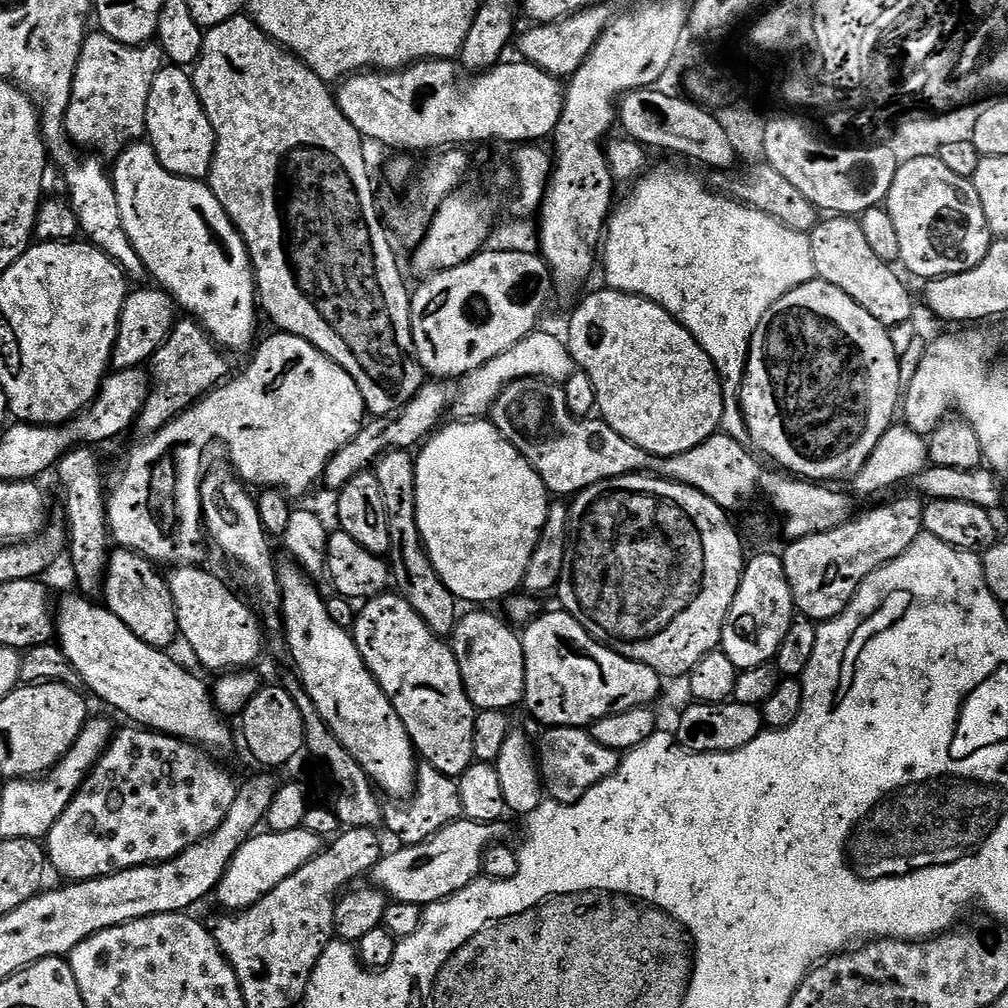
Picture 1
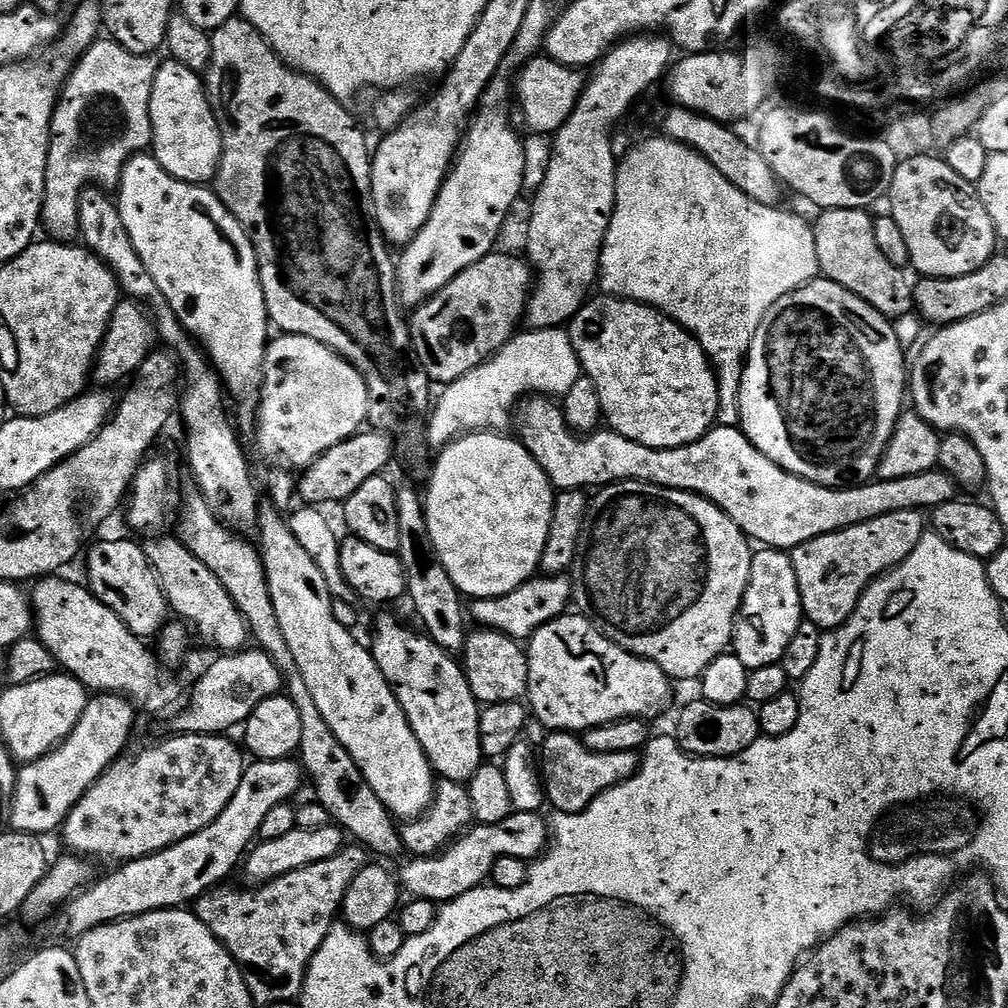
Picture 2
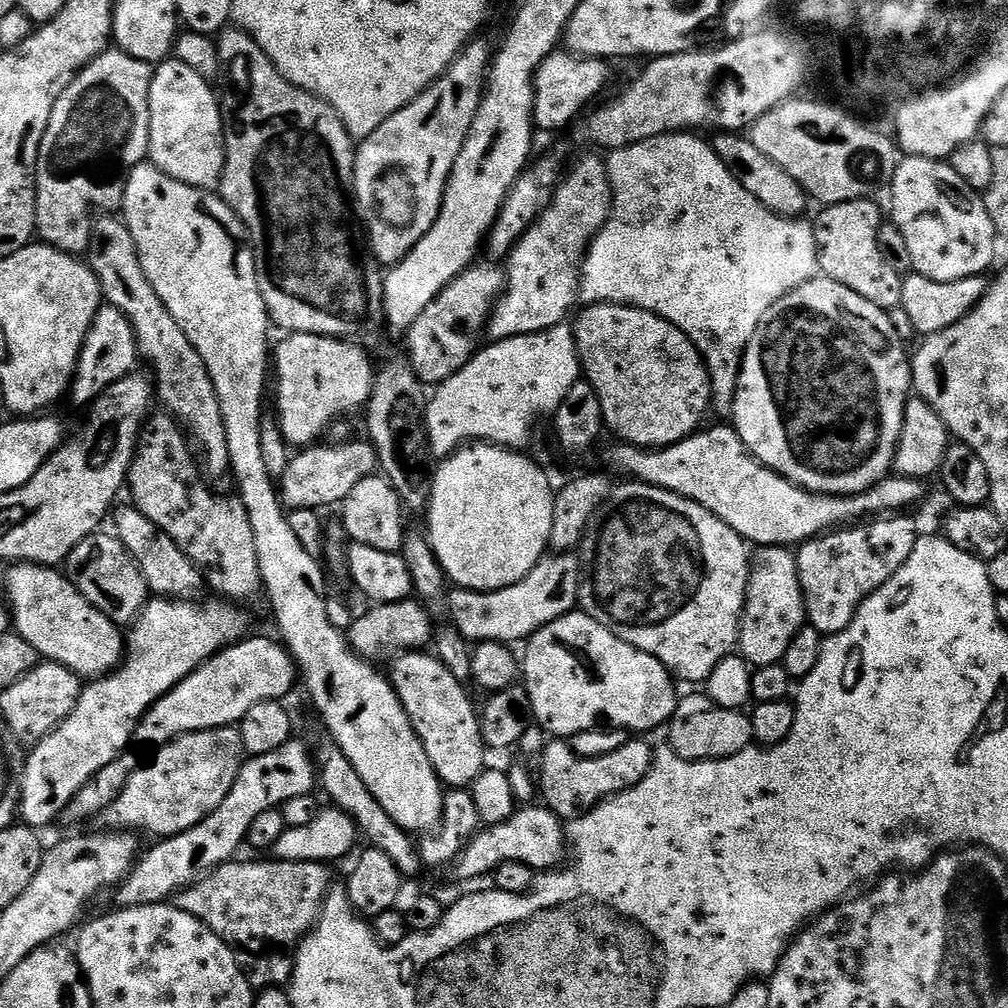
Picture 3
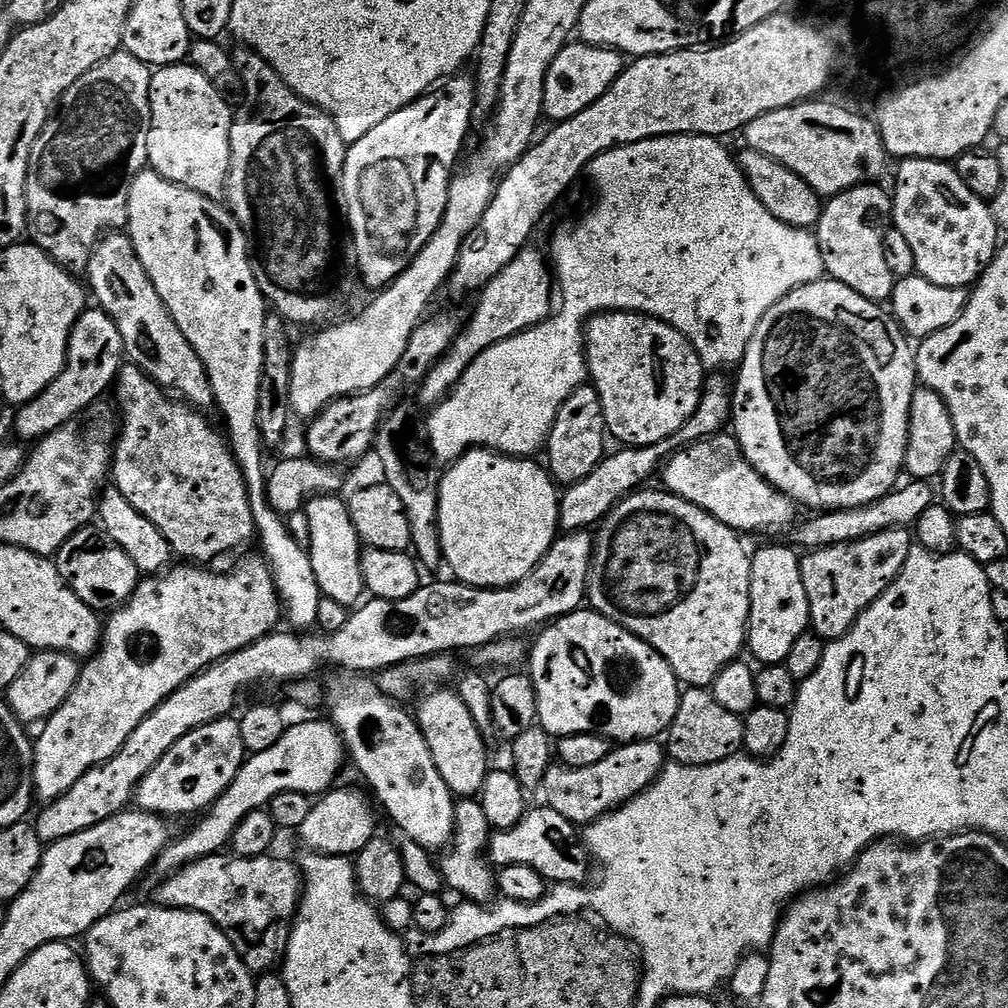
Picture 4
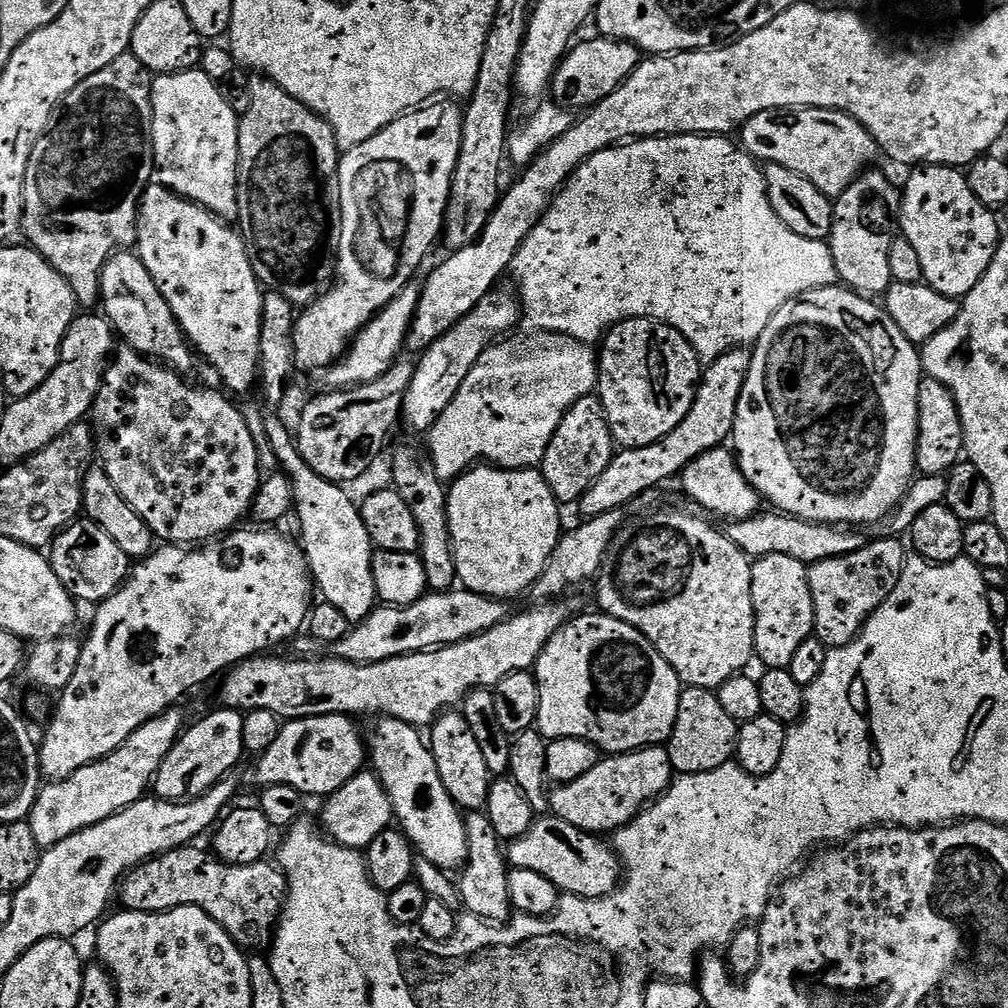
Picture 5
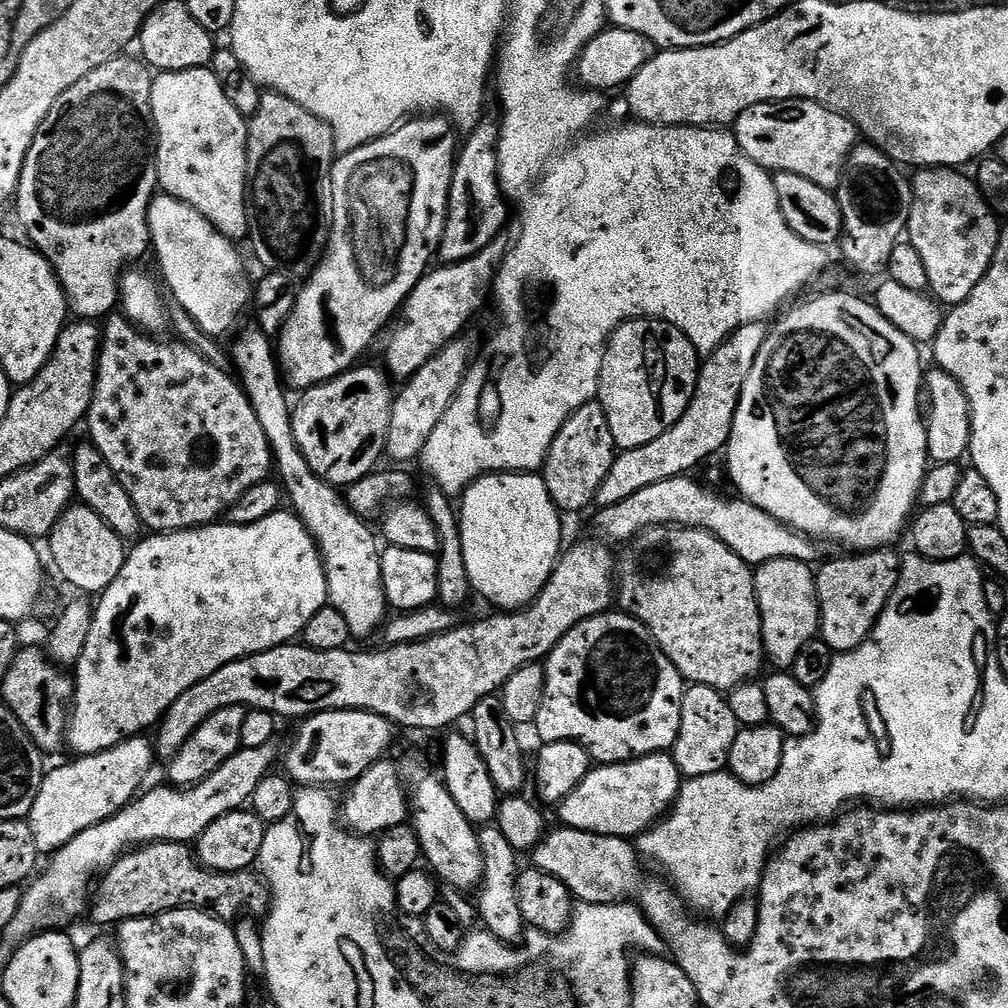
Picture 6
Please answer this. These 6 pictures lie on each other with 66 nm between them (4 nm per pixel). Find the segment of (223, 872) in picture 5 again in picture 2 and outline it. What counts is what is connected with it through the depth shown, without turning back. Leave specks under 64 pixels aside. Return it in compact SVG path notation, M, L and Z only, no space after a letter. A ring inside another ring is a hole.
M345 846L340 852L334 854L330 858L326 858L322 862L314 862L310 866L302 866L298 870L290 870L290 874L282 874L275 876L273 880L265 880L259 886L248 886L252 888L228 888L229 886L217 886L204 893L194 902L194 911L196 917L210 930L210 934L214 934L214 938L218 938L218 942L224 944L224 948L232 957L235 958L237 964L243 966L244 981L252 995L252 1001L257 1006L264 1004L284 1004L287 1000L295 1001L299 997L300 991L304 989L304 979L308 973L308 963L311 962L314 954L318 950L318 946L322 946L322 942L332 932L334 925L340 916L340 903L344 901L346 890L350 886L350 882L354 882L354 874L358 874L358 870L362 870L370 863L370 852L363 846Z

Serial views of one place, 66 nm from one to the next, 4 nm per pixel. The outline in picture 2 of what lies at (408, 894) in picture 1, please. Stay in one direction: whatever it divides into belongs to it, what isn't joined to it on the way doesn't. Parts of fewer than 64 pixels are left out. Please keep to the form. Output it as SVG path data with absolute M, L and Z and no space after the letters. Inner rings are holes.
M511 811L509 816L493 824L477 823L460 833L449 843L448 847L433 856L411 857L398 870L401 887L411 897L444 904L479 888L490 877L494 862L498 858L518 858L529 862L547 848L550 839L550 828L540 812Z

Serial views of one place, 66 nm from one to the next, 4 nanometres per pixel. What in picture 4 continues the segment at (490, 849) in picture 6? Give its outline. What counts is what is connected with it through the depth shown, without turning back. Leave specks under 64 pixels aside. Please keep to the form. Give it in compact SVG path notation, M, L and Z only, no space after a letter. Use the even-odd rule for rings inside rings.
M479 799L456 800L456 833L452 835L450 850L443 853L444 861L440 860L438 867L443 883L448 888L452 887L458 895L464 896L460 898L474 904L491 905L498 892L496 872L488 859L488 842L492 839L493 831Z

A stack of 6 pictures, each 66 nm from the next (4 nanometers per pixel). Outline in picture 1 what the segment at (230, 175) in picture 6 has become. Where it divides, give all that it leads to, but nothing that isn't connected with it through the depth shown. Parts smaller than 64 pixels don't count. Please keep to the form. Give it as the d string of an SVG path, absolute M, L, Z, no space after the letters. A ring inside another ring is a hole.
M165 66L154 78L148 99L146 136L166 170L188 180L203 181L207 177L216 149L216 135L194 90L192 77L185 69Z

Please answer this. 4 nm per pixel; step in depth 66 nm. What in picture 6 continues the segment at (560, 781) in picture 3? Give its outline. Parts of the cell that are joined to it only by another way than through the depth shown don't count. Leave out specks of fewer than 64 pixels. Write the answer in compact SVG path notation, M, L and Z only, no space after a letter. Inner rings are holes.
M655 752L637 760L627 760L624 764L602 764L593 767L559 804L559 823L590 834L636 838L676 803L681 783L678 766L668 752Z

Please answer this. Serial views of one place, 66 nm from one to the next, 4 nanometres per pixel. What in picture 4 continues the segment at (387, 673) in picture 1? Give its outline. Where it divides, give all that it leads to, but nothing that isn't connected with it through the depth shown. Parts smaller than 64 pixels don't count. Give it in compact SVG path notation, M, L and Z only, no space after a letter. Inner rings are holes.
M432 690L432 693L421 702L420 709L415 709L414 719L430 746L434 766L438 766L438 774L442 774L442 782L446 782L453 797L479 797L490 771L489 745L479 732L473 715L467 710L466 702L462 700L458 692L456 690L440 691L444 690Z

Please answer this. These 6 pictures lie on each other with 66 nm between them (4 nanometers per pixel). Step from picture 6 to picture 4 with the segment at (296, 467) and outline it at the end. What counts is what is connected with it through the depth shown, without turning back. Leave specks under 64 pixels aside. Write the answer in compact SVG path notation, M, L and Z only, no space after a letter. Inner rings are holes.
M339 495L313 496L306 505L310 530L308 531L308 557L312 559L314 574L321 593L334 602L351 609L365 599L362 574L362 545L358 530L350 518L350 510Z

